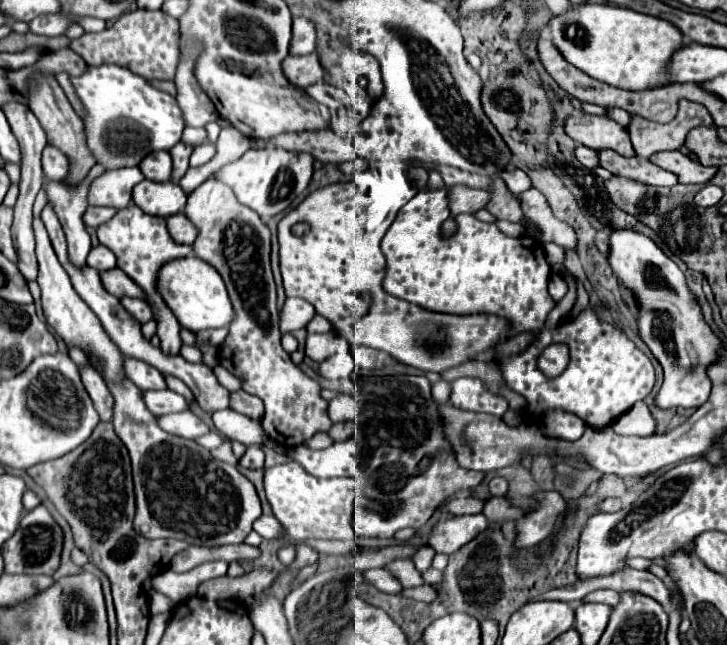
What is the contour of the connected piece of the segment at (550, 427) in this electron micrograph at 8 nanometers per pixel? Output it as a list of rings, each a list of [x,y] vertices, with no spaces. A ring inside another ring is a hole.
[[[549,411],[543,419],[543,433],[555,439],[567,439],[567,441],[577,441],[583,431],[585,431],[585,423],[565,411]]]

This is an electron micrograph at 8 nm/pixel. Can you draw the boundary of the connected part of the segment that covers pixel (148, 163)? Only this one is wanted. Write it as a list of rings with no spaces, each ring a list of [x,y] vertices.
[[[153,151],[153,155],[147,155],[141,163],[139,163],[141,173],[145,175],[145,179],[151,181],[169,181],[171,179],[171,155],[167,151]]]

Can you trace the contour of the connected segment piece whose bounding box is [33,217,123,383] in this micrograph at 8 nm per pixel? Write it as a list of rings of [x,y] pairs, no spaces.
[[[39,217],[33,219],[33,233],[35,233],[35,245],[37,245],[35,253],[37,253],[37,261],[39,261],[37,283],[41,287],[41,303],[43,303],[45,321],[65,341],[67,349],[79,347],[91,361],[95,361],[97,365],[93,365],[93,367],[101,373],[101,377],[107,383],[121,383],[121,379],[123,379],[121,377],[123,355],[121,355],[119,347],[109,339],[109,335],[105,335],[105,329],[101,327],[101,321],[97,319],[97,315],[93,315],[93,311],[87,307],[87,303],[75,293],[67,271],[57,261],[57,255],[49,243],[49,235],[45,231],[45,225],[41,223]]]

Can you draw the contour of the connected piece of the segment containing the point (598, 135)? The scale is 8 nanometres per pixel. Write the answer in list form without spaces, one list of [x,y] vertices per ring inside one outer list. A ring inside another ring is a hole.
[[[569,115],[565,119],[565,133],[589,149],[613,149],[625,157],[635,151],[629,141],[629,133],[613,119],[599,115]]]

